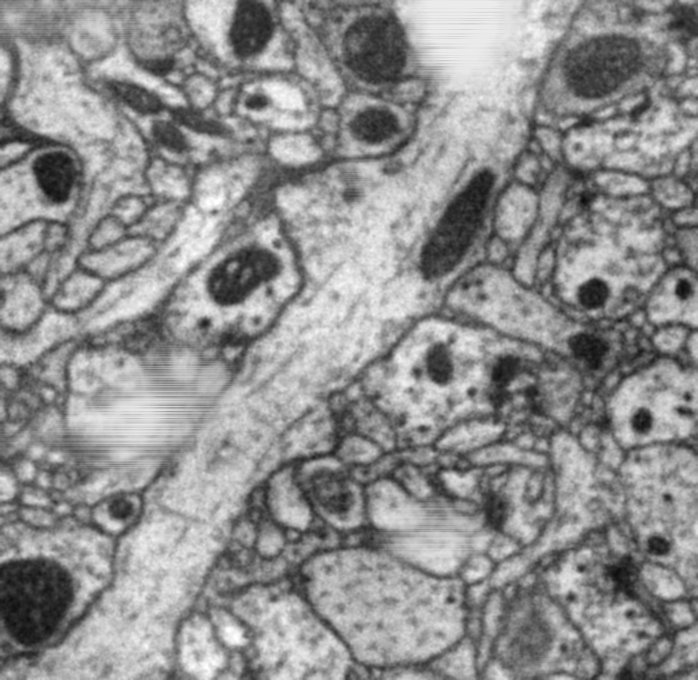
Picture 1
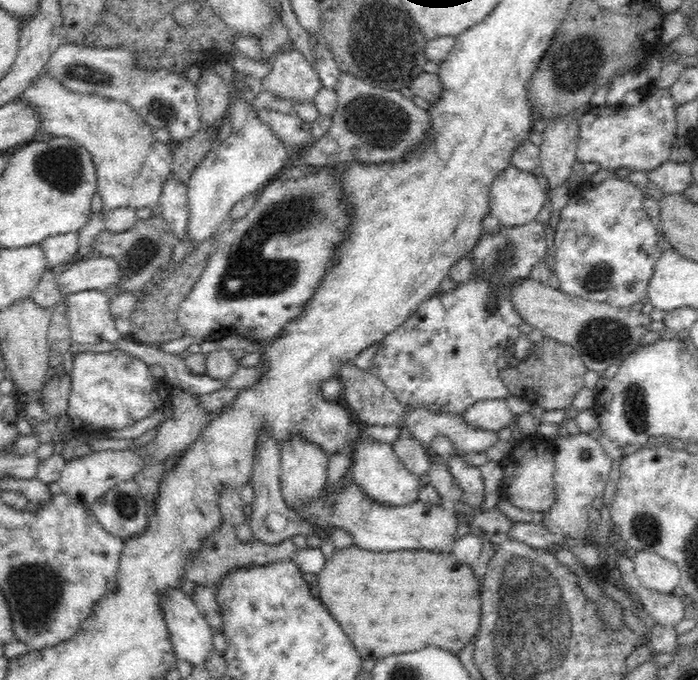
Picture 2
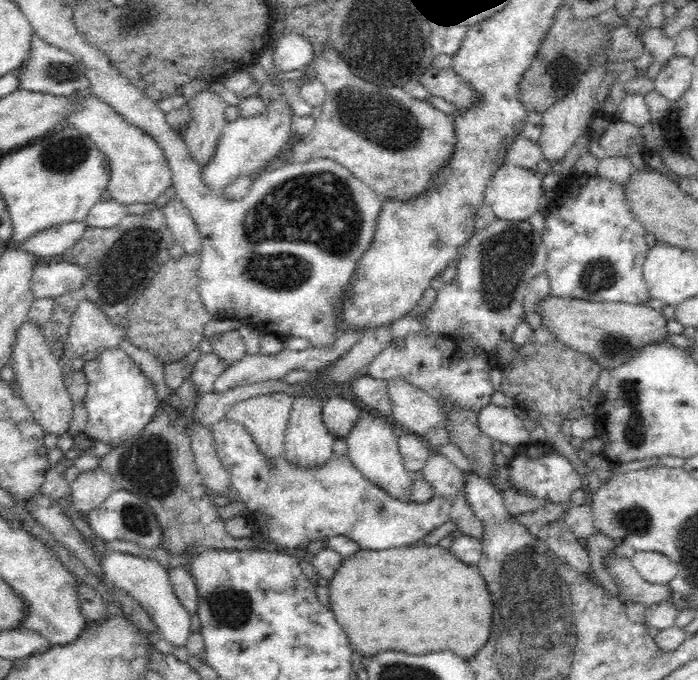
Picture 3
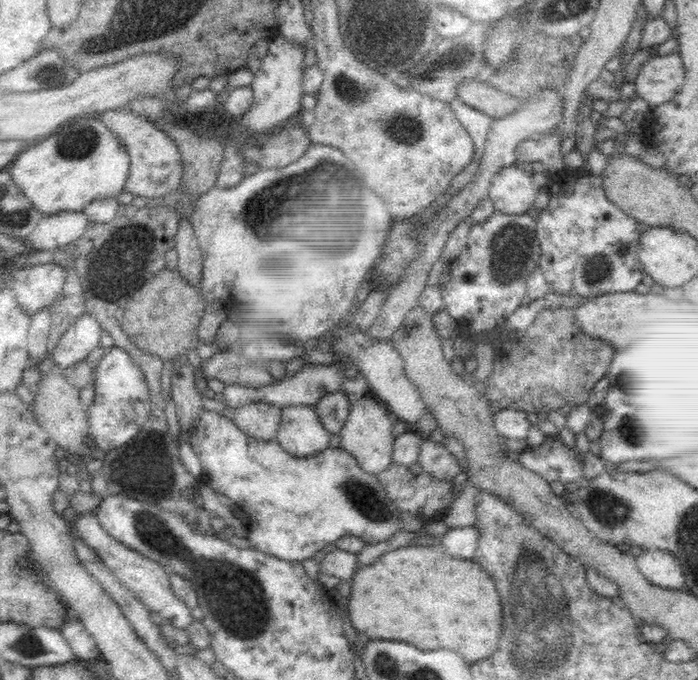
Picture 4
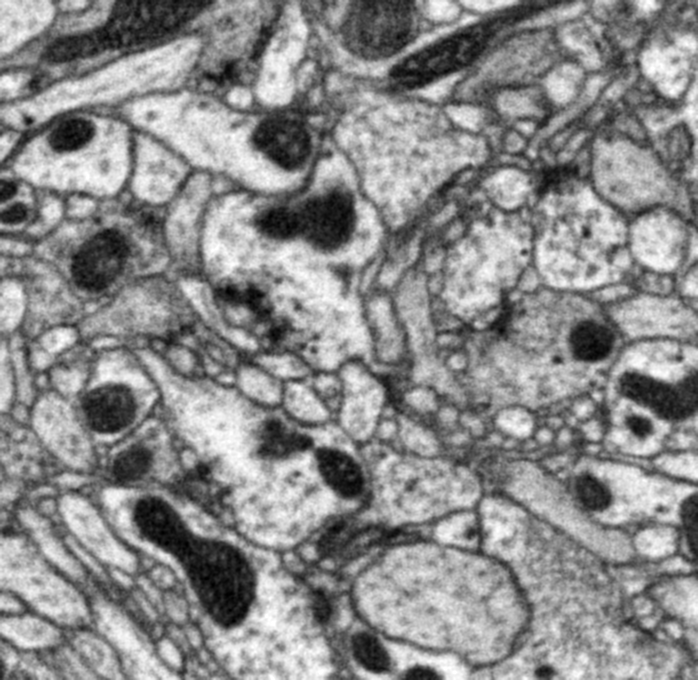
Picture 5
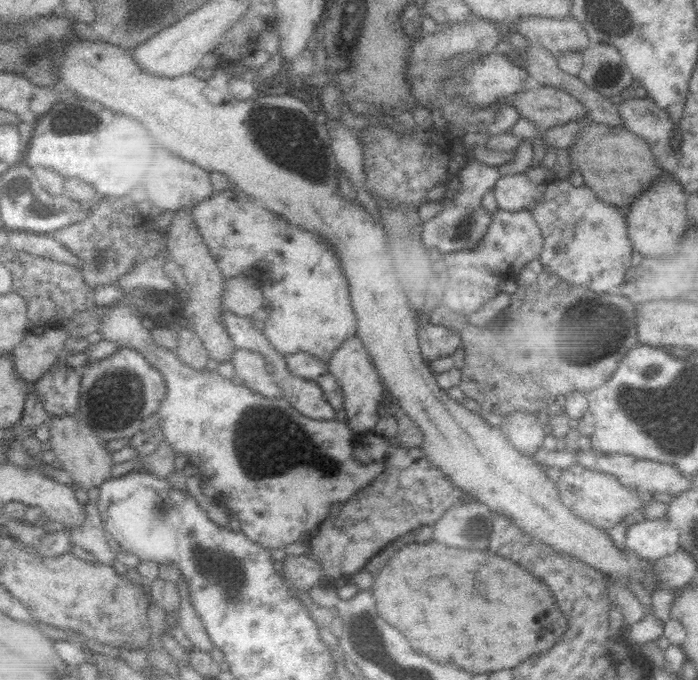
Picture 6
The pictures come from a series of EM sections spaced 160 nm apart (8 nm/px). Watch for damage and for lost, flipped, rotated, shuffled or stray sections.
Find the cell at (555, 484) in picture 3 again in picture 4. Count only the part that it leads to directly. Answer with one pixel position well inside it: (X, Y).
(552, 459)

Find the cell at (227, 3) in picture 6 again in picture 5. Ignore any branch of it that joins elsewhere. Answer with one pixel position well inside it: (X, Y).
(168, 67)

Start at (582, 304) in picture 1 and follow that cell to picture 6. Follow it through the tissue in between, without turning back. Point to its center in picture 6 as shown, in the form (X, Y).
(586, 243)

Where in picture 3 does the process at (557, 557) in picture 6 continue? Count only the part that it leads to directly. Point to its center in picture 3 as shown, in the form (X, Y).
(558, 644)

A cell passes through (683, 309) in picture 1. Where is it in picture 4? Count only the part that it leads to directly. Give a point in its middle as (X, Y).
(672, 258)

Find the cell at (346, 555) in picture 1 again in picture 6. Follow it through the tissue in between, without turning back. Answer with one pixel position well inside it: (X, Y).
(474, 609)

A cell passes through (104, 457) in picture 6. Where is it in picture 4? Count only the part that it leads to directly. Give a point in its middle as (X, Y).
(56, 406)

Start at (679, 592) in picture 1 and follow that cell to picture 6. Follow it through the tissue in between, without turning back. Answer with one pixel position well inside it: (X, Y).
(651, 540)

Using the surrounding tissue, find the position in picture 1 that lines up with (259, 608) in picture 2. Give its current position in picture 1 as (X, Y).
(257, 603)

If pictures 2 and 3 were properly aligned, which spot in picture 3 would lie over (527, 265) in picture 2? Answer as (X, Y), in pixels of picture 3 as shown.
(525, 271)

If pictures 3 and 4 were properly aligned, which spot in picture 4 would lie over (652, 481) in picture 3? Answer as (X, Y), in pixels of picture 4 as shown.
(654, 480)

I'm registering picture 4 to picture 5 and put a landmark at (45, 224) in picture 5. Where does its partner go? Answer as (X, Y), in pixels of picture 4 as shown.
(59, 225)

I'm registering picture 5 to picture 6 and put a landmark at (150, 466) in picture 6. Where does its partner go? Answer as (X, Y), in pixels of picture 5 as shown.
(150, 465)

